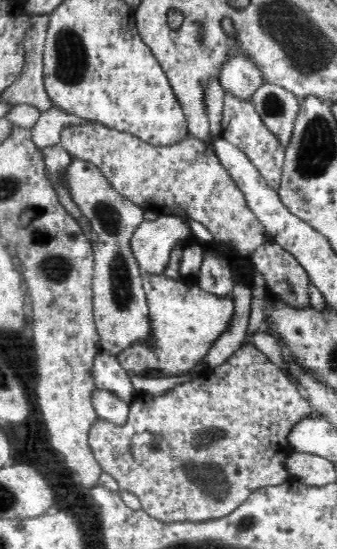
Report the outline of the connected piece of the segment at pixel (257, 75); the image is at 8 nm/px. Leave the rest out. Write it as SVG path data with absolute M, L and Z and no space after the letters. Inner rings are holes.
M240 50L231 52L231 57L222 64L219 76L225 93L244 100L251 100L254 92L266 82L264 72L259 71Z

